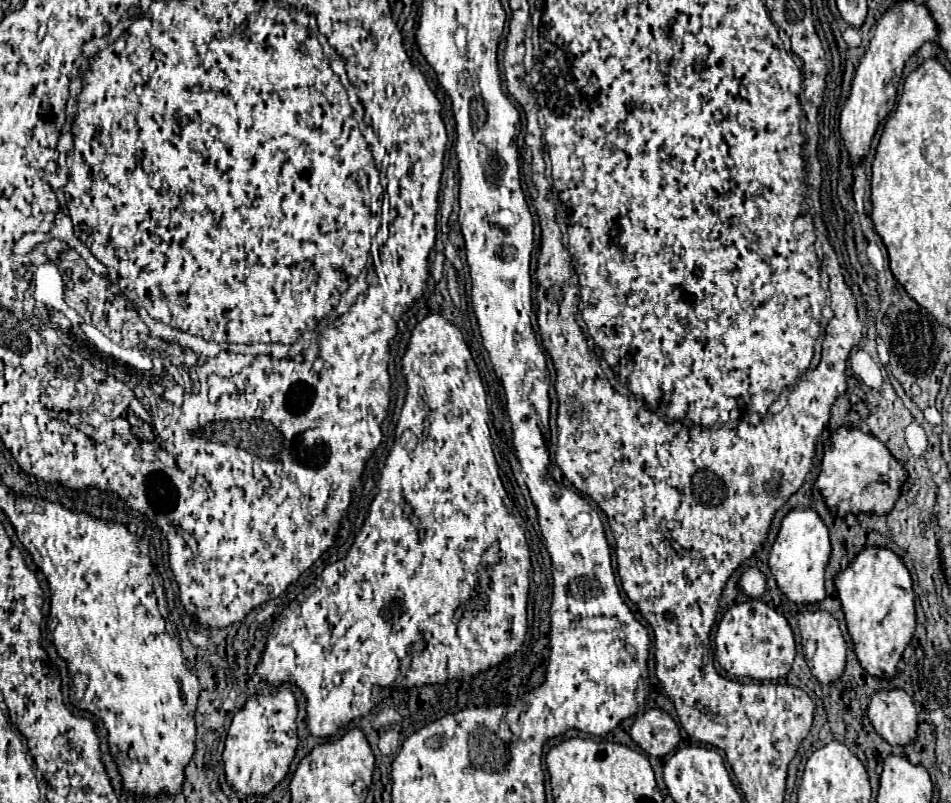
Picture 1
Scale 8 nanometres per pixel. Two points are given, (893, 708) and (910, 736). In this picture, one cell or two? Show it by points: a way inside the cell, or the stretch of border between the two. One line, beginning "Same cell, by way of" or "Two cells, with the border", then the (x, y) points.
Same cell, by way of (899, 724)

